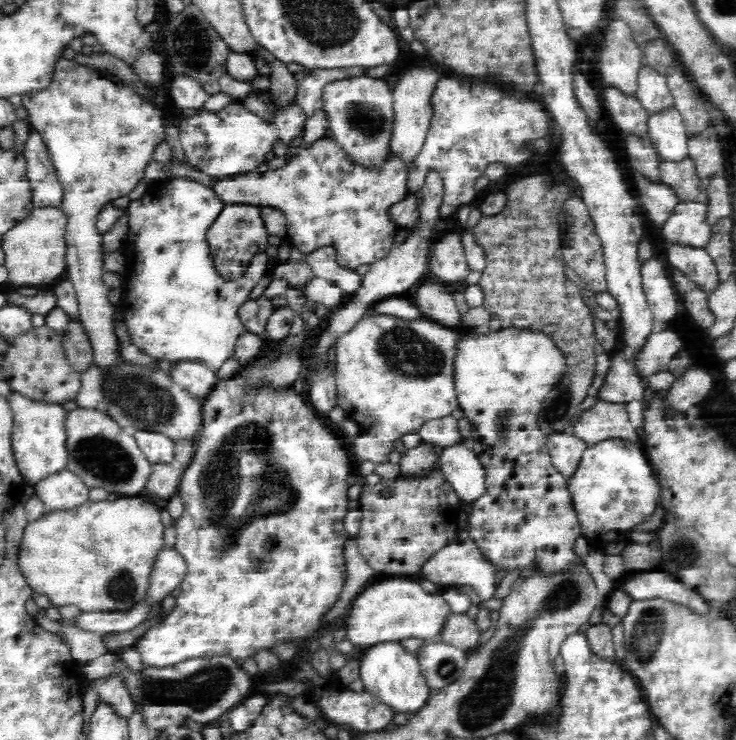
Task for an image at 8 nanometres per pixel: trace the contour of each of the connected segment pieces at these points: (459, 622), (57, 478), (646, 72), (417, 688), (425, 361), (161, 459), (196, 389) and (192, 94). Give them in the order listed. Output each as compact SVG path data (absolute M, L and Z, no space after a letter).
M450 613L440 639L471 652L478 647L477 640L480 634L479 626L468 615Z
M68 469L39 481L36 493L37 498L44 503L45 514L73 509L89 498L89 489Z
M648 65L639 70L637 99L650 117L674 108L667 78Z
M398 642L380 643L365 649L361 653L359 678L365 686L365 692L390 707L393 714L417 713L435 692L421 673L417 656L402 648Z
M369 311L366 313L348 332L345 332L335 344L337 364L335 366L335 385L337 390L337 406L343 408L352 421L359 426L360 432L353 440L352 456L360 458L360 462L370 461L380 463L389 456L390 449L393 448L395 440L402 439L409 433L416 433L429 420L436 420L451 416L455 408L459 408L457 399L457 389L455 388L455 360L457 359L458 347L460 347L462 333L459 329L449 329L440 326L438 323L428 319L404 320L391 314L382 314L381 312Z
M137 431L135 438L141 452L154 466L156 464L172 465L178 462L175 442L160 432Z
M192 361L173 363L169 374L176 384L200 402L204 402L217 383L214 371L202 363Z
M190 76L173 77L169 86L169 98L177 108L198 110L205 105L209 93Z

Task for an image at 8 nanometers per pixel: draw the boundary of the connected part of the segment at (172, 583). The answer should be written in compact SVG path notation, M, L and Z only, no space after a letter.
M174 547L162 550L153 566L150 605L154 601L162 600L166 594L170 594L178 584L181 584L187 570L186 559Z

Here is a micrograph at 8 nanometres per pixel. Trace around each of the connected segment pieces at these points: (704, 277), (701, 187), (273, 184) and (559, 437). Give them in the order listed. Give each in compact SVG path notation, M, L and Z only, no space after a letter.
M672 246L666 252L672 268L680 270L688 280L695 282L706 294L710 294L720 283L719 274L713 258L702 250Z
M686 157L679 163L661 161L661 182L669 186L680 202L701 202L707 204L707 187L704 180L697 175L695 162Z
M330 136L315 140L310 148L301 150L282 168L268 169L264 174L254 170L230 179L219 179L212 187L225 204L252 204L281 210L287 221L287 236L291 245L302 252L303 258L320 248L332 247L340 267L353 271L362 264L371 265L386 258L394 238L400 230L405 229L392 220L390 208L402 202L410 193L407 162L397 152L388 148L386 156L382 156L378 164L362 164L346 152L345 145Z
M570 431L554 434L547 442L554 468L564 475L565 480L570 484L588 446L582 440L575 438Z

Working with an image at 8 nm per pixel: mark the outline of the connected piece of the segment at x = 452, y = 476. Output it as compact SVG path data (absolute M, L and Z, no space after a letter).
M468 444L446 447L441 467L464 506L472 506L488 492L484 465Z

